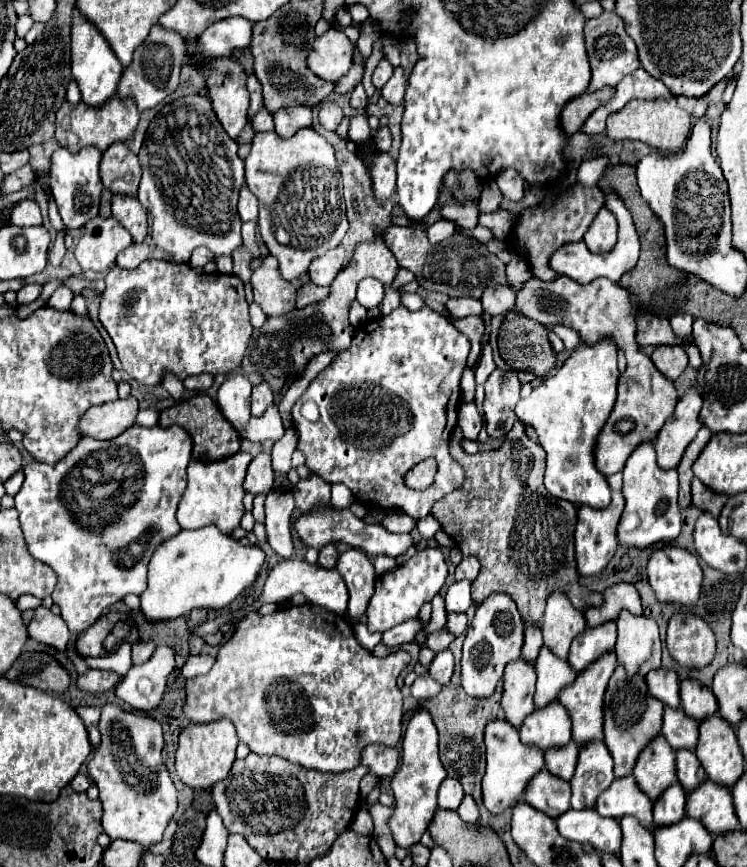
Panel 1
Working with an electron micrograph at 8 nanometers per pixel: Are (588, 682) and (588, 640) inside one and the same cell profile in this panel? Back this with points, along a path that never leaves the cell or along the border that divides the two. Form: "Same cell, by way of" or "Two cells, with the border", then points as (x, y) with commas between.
Two cells, with the border (576, 676), (582, 674), (587, 667), (590, 667), (603, 655), (614, 652)

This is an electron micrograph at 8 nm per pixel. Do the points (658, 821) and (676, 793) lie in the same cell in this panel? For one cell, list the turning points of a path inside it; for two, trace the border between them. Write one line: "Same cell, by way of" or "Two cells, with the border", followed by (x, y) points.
Same cell, by way of (665, 819), (668, 809)

